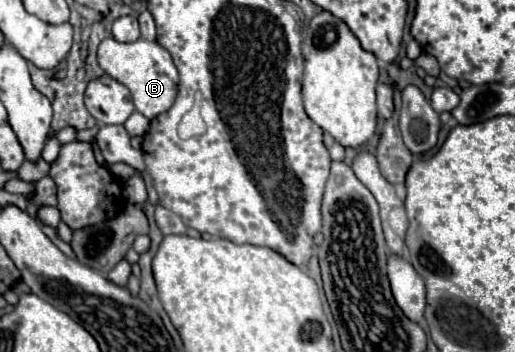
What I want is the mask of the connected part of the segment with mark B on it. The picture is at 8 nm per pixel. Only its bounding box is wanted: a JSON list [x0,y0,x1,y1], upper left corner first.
[99,38,179,120]

